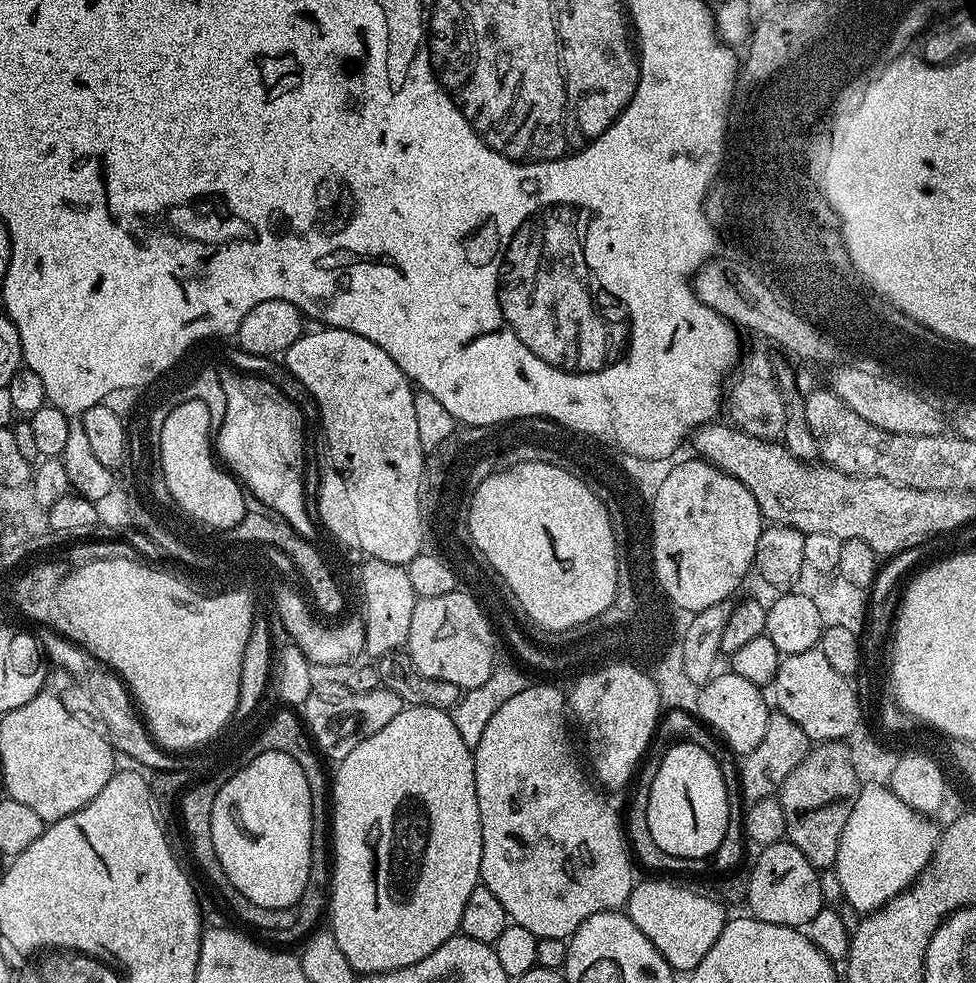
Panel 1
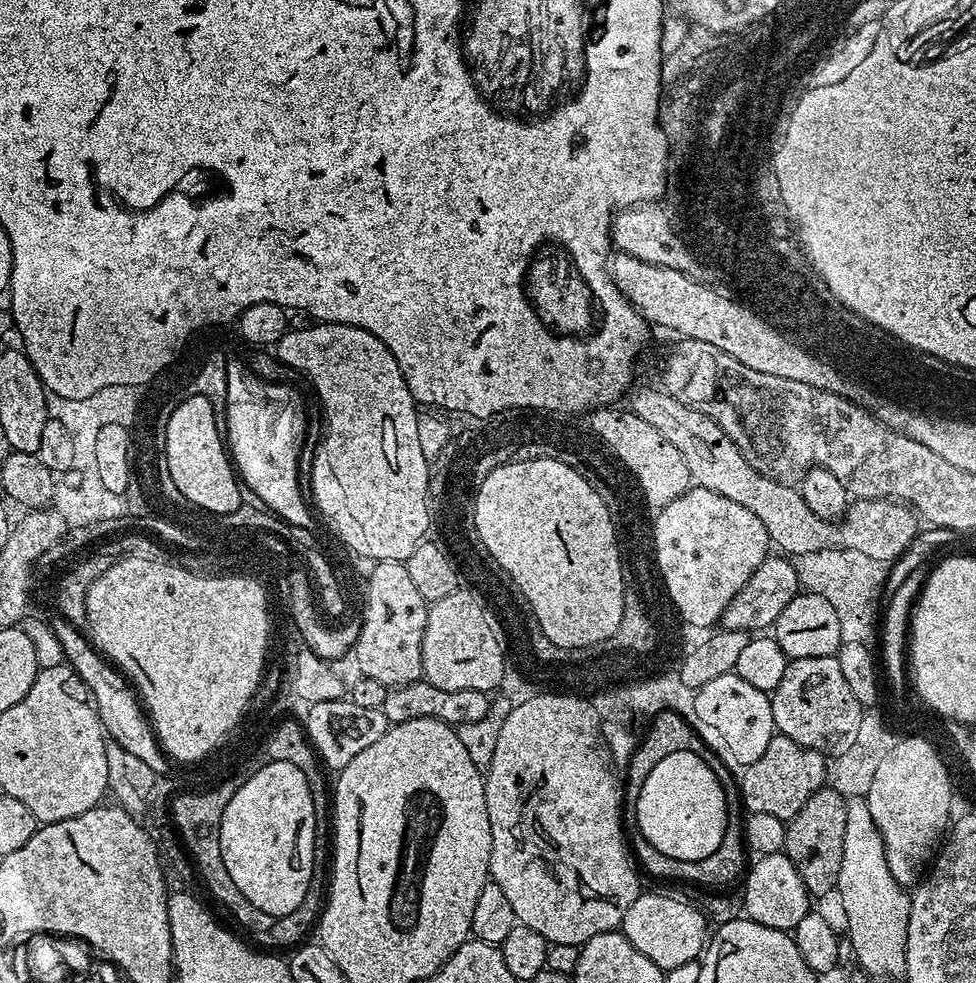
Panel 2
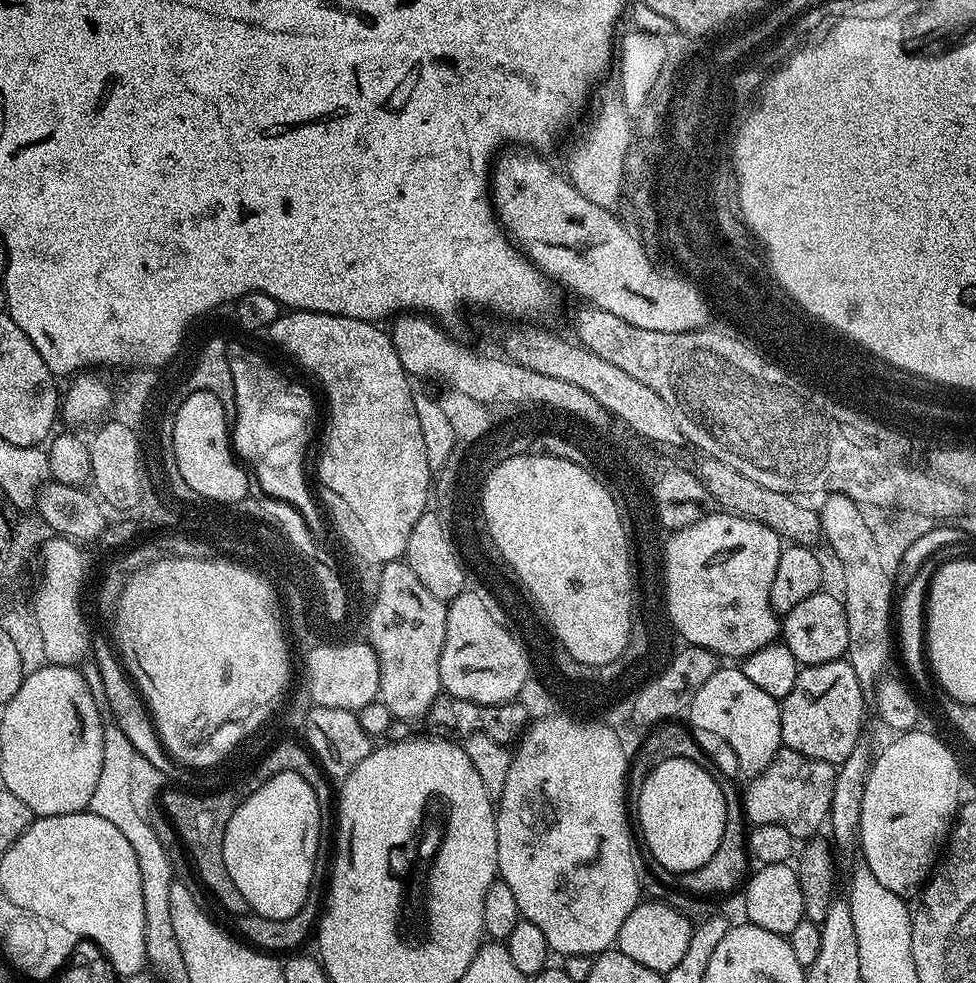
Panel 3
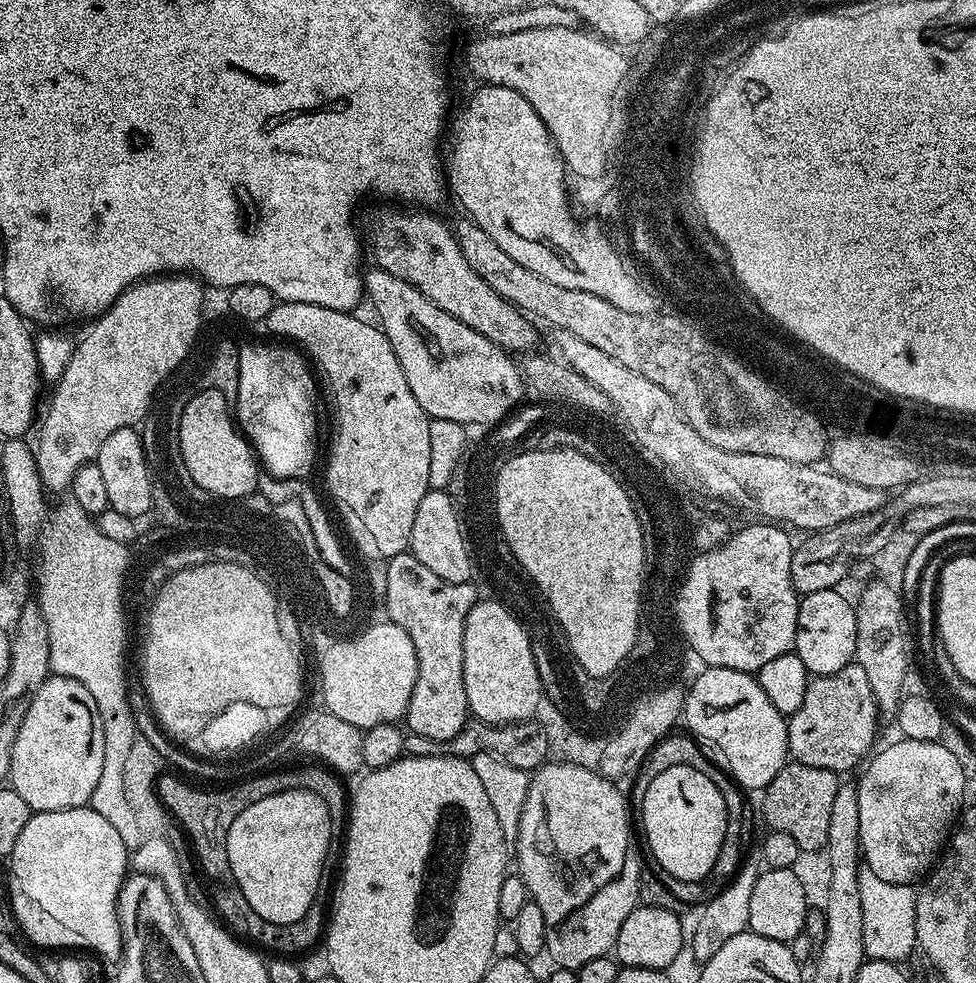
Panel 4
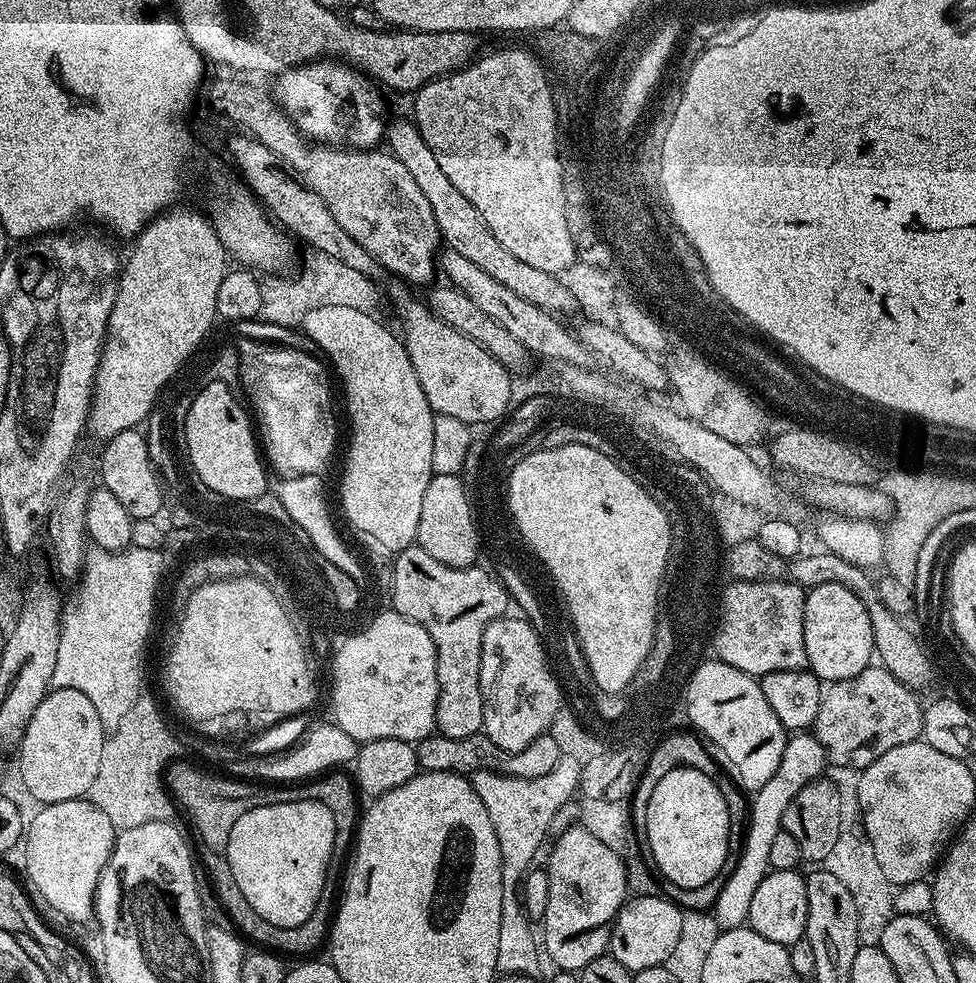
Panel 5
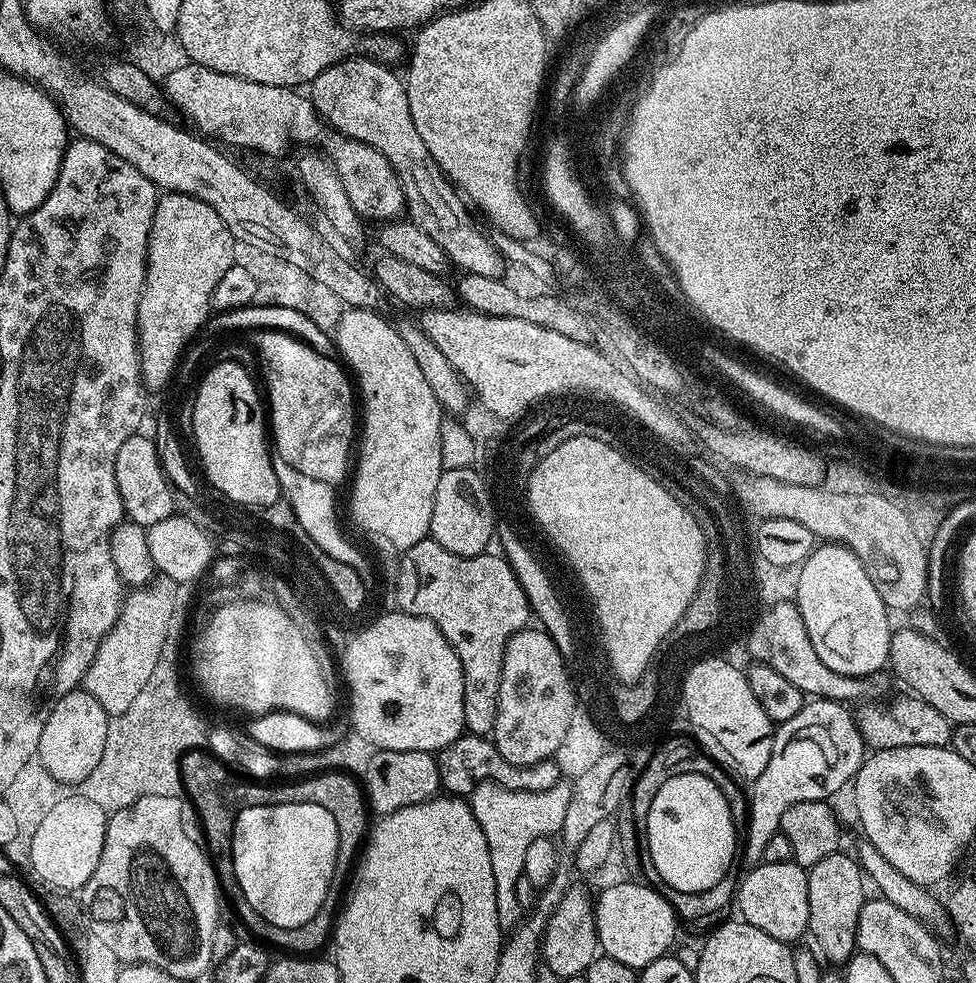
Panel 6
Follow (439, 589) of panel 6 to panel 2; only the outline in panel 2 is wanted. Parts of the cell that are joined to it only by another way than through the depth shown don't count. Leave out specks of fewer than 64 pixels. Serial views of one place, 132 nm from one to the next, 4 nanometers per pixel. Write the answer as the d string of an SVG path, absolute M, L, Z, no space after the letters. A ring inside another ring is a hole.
M398 560L375 563L376 574L369 593L370 609L354 664L360 667L360 676L369 676L389 686L409 684L422 676L422 634L426 634L429 601L418 594L407 563Z

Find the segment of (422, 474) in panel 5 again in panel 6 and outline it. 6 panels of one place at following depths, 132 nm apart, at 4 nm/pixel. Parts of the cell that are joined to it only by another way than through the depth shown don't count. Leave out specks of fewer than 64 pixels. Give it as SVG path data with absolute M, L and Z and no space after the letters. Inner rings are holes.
M370 308L343 311L334 331L334 344L340 347L343 363L350 372L352 367L351 375L362 405L362 427L358 432L360 461L354 464L356 481L352 484L352 516L370 535L377 536L382 543L397 548L397 553L402 554L430 533L434 490L438 490L438 478L445 470L440 440L444 416L438 398L434 398L434 390L430 390L422 370L418 370L418 362L414 362L414 354L410 354L406 342L402 342L399 327L383 320L380 314Z

